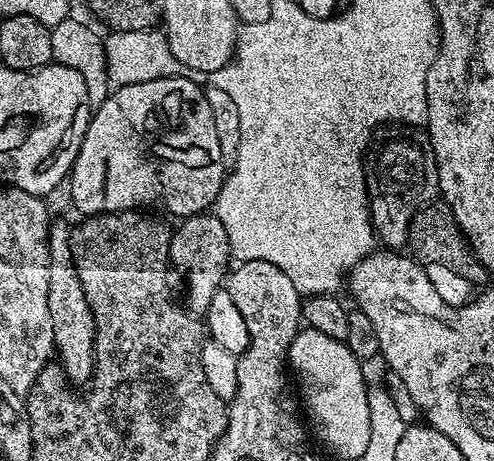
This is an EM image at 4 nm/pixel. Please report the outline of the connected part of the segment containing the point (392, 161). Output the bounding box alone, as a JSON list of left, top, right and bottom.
[367,126,439,250]

